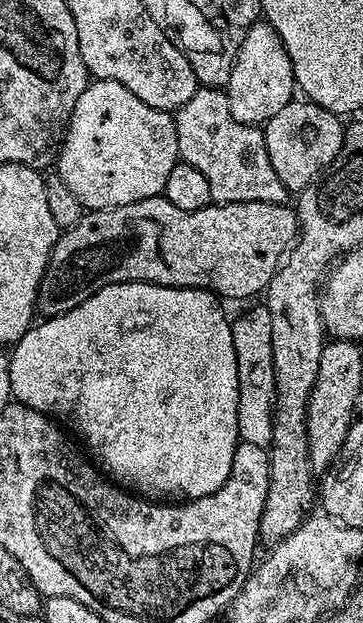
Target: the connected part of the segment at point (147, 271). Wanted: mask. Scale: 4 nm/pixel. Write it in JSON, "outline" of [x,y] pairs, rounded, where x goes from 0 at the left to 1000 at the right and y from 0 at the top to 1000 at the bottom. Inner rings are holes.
{"outline":[[[438,315],[408,321],[375,321],[375,327],[342,327],[306,337],[251,337],[229,342],[226,352],[215,358],[174,368],[163,374],[160,390],[143,398],[116,454],[105,457],[102,502],[118,512],[152,510],[198,494],[209,494],[209,488],[231,488],[231,482],[242,482],[242,475],[275,469],[275,462],[333,453],[416,453],[433,459],[510,459],[526,465],[576,465],[581,472],[612,482],[625,482],[623,478],[689,478],[697,472],[719,474],[766,433],[766,425],[785,414],[788,403],[799,400],[804,390],[821,380],[821,345],[802,332],[799,337],[793,332],[796,329],[788,327],[763,331],[747,324],[628,324],[581,327],[540,340],[507,340],[507,334],[485,334],[485,327],[474,327],[455,315]]]}

